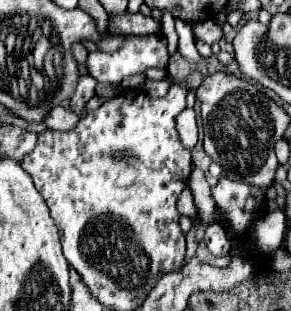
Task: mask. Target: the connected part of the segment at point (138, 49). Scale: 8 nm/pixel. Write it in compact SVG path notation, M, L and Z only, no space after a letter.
M164 35L126 37L116 53L90 53L88 69L98 81L120 85L120 81L124 81L128 75L144 73L148 67L166 69L168 59L170 55Z

